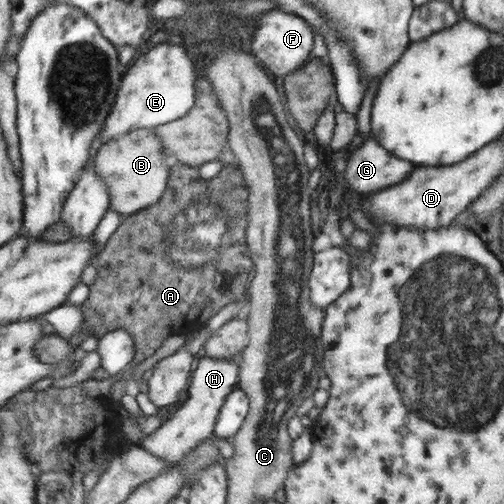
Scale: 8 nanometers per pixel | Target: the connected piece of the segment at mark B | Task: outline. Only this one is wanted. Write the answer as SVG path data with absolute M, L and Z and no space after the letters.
M141 128L133 130L115 141L99 146L94 155L95 170L101 172L109 196L111 196L111 208L119 215L135 217L144 212L144 208L159 202L159 198L167 190L169 182L169 168L172 160L164 154L164 149L157 132L153 128Z

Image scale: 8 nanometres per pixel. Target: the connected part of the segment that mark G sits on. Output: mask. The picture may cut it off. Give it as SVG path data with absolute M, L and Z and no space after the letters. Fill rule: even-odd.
M366 138L355 146L346 160L344 180L353 192L378 191L409 177L417 164L389 156L374 139Z

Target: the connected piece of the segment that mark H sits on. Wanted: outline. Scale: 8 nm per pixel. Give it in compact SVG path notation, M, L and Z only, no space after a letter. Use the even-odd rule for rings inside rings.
M204 356L198 360L187 388L189 396L186 401L173 416L164 420L162 426L145 436L140 446L167 462L181 462L199 444L215 435L217 420L225 401L240 384L240 368L235 360L225 358Z

